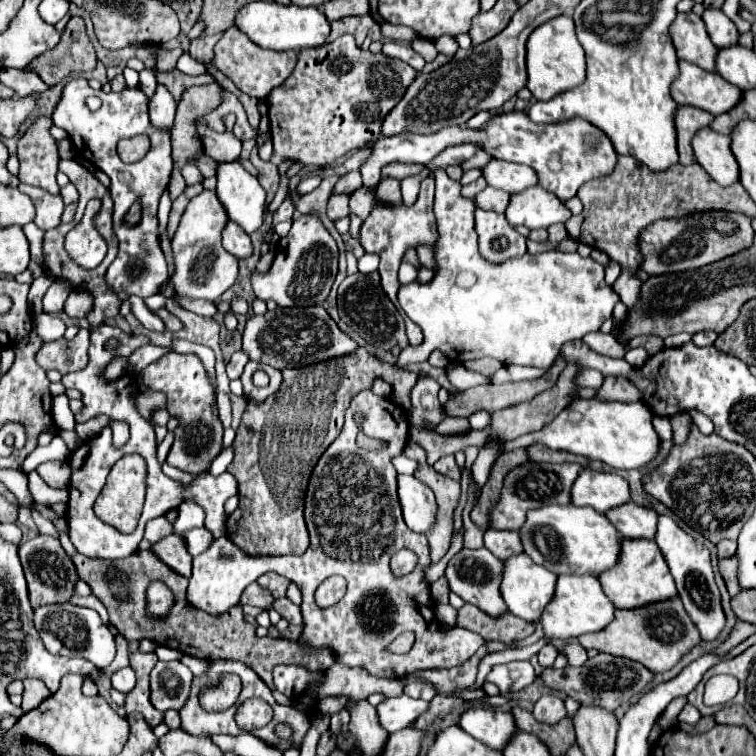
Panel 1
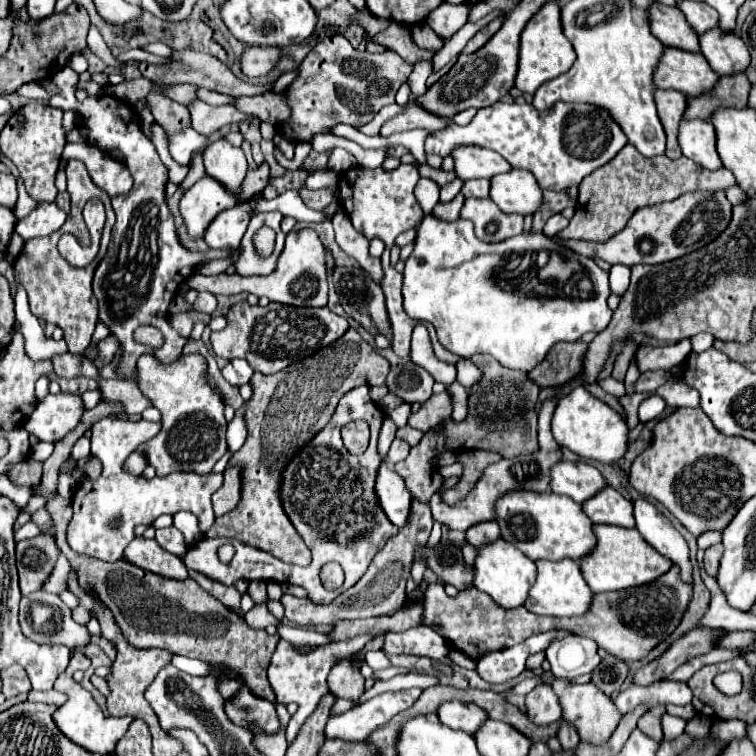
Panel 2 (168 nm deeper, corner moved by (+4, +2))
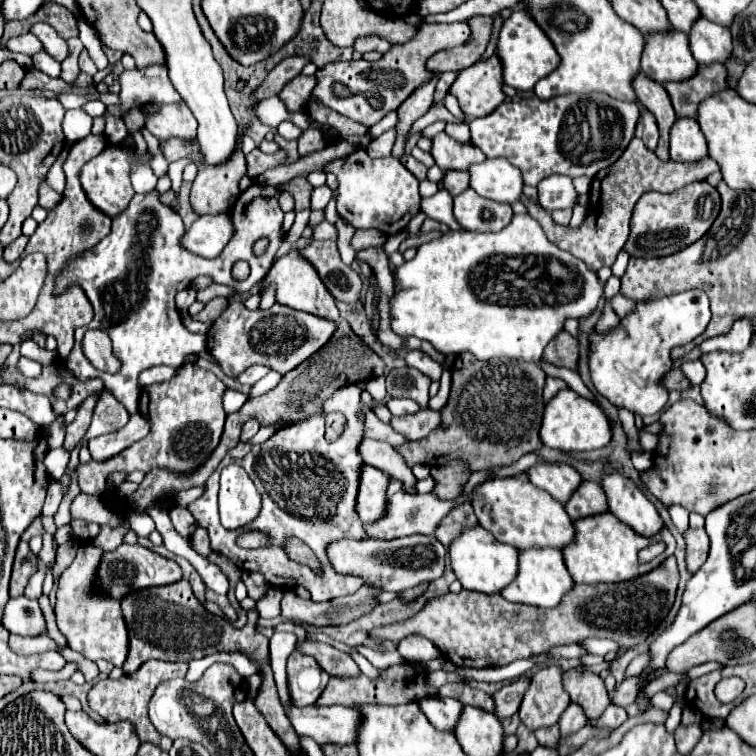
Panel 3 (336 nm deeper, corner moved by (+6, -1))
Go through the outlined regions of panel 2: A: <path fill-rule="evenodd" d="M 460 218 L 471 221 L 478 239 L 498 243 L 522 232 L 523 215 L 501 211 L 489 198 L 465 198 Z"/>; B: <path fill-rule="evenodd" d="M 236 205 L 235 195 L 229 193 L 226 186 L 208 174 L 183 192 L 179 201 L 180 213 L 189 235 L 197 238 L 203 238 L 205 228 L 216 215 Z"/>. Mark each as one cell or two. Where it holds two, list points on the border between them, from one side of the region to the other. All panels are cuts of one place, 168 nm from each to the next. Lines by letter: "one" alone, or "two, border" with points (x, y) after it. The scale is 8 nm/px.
A: one
B: one

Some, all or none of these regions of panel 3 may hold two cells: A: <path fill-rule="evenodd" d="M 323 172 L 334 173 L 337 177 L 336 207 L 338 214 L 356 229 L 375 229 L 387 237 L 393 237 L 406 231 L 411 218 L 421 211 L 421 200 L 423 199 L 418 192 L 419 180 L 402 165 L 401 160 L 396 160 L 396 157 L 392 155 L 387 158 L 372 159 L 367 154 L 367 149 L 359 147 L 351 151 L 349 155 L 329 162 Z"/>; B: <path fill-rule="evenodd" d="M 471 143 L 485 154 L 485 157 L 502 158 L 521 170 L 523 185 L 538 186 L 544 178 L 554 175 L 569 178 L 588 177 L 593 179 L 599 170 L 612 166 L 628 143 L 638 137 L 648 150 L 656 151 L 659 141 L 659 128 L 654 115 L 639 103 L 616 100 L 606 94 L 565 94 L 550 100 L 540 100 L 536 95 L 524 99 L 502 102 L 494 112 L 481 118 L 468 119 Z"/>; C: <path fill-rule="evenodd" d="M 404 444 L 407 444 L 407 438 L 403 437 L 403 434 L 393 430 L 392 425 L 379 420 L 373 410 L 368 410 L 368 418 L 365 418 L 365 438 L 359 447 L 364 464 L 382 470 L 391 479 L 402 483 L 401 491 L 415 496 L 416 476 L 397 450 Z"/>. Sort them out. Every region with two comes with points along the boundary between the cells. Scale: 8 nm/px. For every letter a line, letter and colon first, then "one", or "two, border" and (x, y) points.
A: one
B: two, border (639, 105), (639, 116), (634, 126), (635, 136)
C: two, border (365, 437), (385, 441), (396, 449)

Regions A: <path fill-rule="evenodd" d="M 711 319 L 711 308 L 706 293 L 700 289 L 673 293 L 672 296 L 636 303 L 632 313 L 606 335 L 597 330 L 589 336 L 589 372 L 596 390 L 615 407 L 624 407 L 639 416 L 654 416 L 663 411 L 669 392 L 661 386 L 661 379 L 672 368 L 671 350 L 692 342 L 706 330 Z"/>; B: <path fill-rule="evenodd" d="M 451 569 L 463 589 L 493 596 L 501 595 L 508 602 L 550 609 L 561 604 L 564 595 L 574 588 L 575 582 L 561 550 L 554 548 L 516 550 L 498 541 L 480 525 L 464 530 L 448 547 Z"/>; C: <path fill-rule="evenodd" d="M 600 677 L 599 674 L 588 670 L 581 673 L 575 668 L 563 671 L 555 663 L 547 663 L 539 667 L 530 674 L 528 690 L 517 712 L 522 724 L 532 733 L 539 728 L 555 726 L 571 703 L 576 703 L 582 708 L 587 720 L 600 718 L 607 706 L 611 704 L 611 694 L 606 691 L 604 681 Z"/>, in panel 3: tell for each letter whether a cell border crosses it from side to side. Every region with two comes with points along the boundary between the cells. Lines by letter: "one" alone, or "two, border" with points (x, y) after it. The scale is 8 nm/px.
A: one
B: two, border (519, 551), (518, 569), (515, 577), (500, 592), (501, 594)
C: two, border (563, 671), (562, 687), (571, 702)

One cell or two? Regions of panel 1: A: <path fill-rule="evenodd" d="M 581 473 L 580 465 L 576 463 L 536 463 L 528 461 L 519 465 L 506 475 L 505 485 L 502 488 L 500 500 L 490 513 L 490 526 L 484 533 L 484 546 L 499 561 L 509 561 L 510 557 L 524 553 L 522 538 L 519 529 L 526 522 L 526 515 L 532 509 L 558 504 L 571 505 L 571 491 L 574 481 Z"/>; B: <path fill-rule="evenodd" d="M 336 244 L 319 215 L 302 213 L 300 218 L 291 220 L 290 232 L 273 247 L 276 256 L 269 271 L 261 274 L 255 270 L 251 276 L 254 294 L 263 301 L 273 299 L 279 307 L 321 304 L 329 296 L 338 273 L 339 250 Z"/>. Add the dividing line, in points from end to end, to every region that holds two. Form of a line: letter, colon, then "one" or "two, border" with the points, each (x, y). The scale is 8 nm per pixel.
A: two, border (491, 528), (516, 530), (518, 532)
B: one

